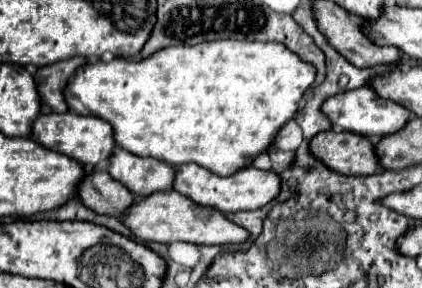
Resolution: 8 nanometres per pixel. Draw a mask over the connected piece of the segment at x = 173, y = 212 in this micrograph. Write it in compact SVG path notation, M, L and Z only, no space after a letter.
M161 191L157 195L149 195L147 199L137 201L123 217L121 221L135 233L141 241L159 241L159 243L173 243L173 241L185 241L193 245L241 245L251 235L237 223L229 221L225 213L219 209L205 209L197 207L189 197L177 193L177 191Z

